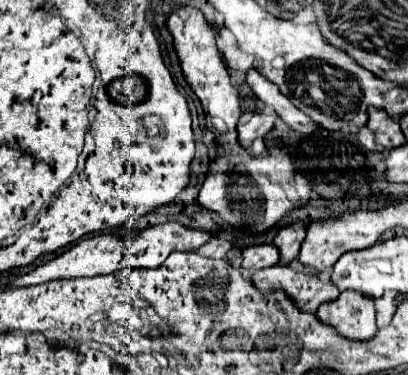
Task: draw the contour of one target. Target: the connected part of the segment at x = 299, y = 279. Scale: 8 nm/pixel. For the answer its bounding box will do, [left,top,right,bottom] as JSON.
[252,267,340,313]

